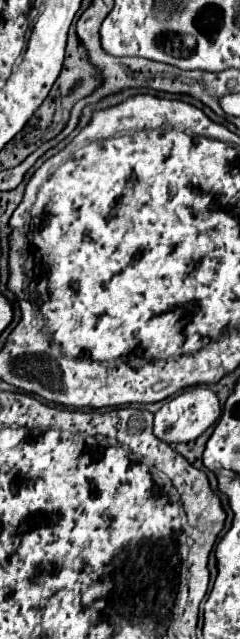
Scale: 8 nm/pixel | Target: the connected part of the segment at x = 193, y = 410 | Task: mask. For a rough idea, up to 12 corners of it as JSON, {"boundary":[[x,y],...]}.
{"boundary":[[189,388],[155,414],[167,444],[199,438],[217,418],[209,388]]}

